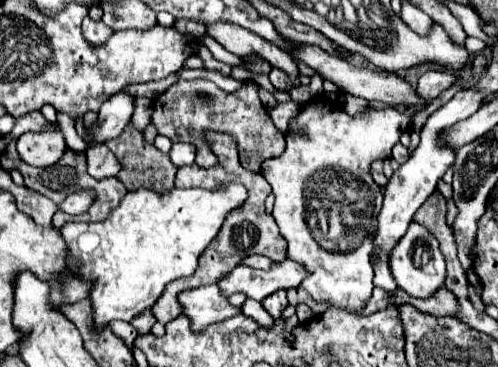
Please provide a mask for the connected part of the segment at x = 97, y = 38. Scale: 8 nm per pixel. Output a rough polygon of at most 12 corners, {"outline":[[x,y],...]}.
{"outline":[[88,16],[82,22],[84,40],[102,46],[112,36],[104,22],[94,22]]}

